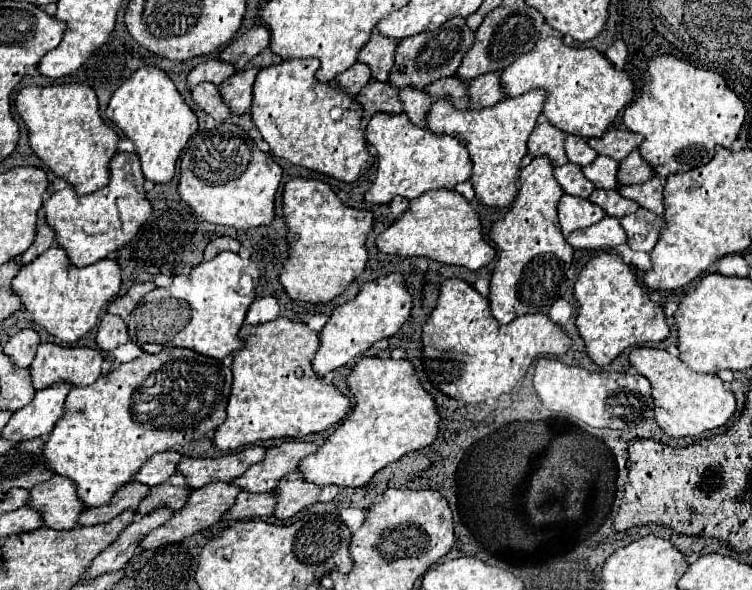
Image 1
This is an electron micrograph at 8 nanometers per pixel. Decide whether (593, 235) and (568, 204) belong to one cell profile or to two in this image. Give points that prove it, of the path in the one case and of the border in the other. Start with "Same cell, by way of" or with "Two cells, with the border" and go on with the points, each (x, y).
Two cells, with the border (565, 237), (568, 237), (576, 230), (597, 224), (607, 215)

